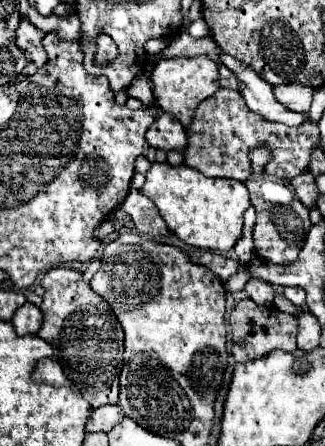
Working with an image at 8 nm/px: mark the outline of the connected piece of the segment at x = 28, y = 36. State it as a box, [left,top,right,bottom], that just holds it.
[16,18,46,68]

